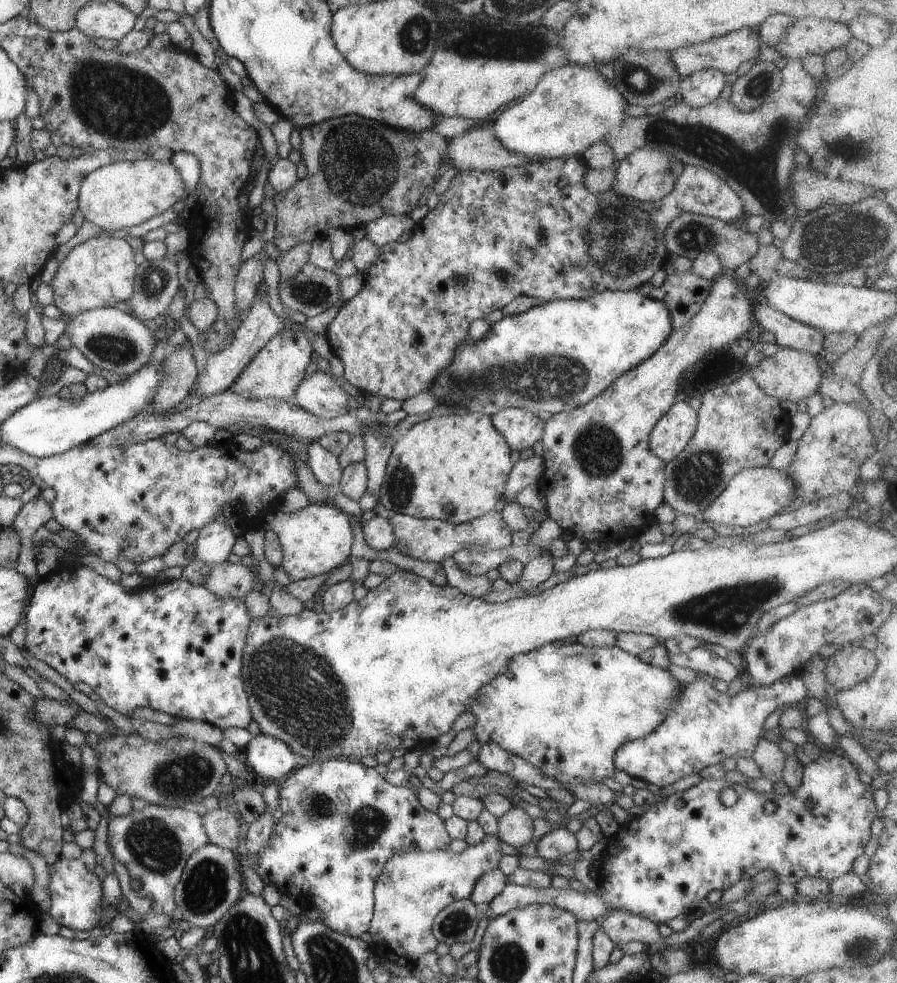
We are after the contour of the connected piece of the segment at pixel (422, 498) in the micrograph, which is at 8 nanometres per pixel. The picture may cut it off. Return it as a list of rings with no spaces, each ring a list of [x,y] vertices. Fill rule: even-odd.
[[[511,407],[498,410],[491,416],[476,412],[457,412],[456,414],[436,416],[420,421],[409,429],[403,430],[396,437],[391,449],[391,454],[389,454],[389,458],[385,465],[383,482],[381,482],[381,488],[379,488],[379,498],[377,502],[379,502],[385,510],[388,510],[390,514],[399,513],[418,519],[437,519],[441,522],[448,522],[451,524],[461,524],[473,520],[473,518],[477,518],[493,509],[497,504],[497,501],[503,496],[505,479],[507,478],[513,463],[510,458],[512,451],[518,452],[521,448],[529,448],[529,446],[533,446],[533,444],[541,438],[543,423],[544,422],[530,410]]]

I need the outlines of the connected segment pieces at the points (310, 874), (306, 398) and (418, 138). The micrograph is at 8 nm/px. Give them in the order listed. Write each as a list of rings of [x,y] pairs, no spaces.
[[[339,758],[322,760],[321,762],[313,761],[302,768],[293,769],[278,782],[277,788],[279,788],[279,808],[283,815],[274,824],[267,842],[257,852],[257,866],[255,866],[254,870],[264,884],[273,885],[280,894],[284,893],[294,898],[303,911],[315,908],[318,912],[319,921],[331,930],[343,934],[343,936],[357,938],[368,930],[373,912],[375,881],[377,876],[381,874],[382,866],[387,858],[391,858],[393,854],[399,854],[399,852],[447,850],[451,841],[445,830],[444,820],[436,814],[425,812],[409,786],[392,786],[373,767],[367,767],[360,763],[359,760]]]
[[[318,370],[307,378],[303,376],[301,384],[294,390],[292,400],[299,408],[329,420],[351,413],[347,396],[335,378]]]
[[[350,114],[305,126],[298,129],[298,133],[301,141],[298,151],[307,173],[302,180],[297,179],[289,190],[279,191],[272,198],[275,214],[272,243],[280,253],[299,242],[310,243],[315,237],[326,237],[333,228],[351,230],[383,215],[408,215],[417,206],[423,190],[445,168],[443,158],[447,139],[433,130],[413,134]]]

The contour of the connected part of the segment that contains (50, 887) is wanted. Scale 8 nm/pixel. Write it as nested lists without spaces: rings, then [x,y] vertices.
[[[59,857],[47,867],[49,882],[47,882],[47,894],[49,894],[49,908],[47,914],[59,924],[73,931],[94,930],[97,931],[101,910],[105,908],[101,902],[102,881],[97,878],[95,872],[89,872],[80,859],[65,859]]]

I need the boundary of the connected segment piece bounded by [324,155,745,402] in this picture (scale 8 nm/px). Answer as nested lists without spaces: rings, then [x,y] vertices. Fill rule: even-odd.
[[[575,155],[567,158],[555,157],[550,161],[534,159],[533,162],[525,164],[523,168],[507,167],[491,172],[457,171],[457,174],[451,178],[447,190],[438,196],[439,200],[436,206],[429,209],[427,214],[416,222],[411,230],[411,236],[405,242],[393,241],[378,248],[373,266],[363,272],[364,282],[361,290],[339,307],[335,317],[325,328],[326,342],[331,347],[334,356],[342,362],[343,379],[347,380],[357,392],[361,392],[367,398],[379,396],[379,398],[389,398],[402,402],[417,392],[427,391],[427,388],[433,384],[433,378],[445,366],[449,366],[455,350],[465,343],[467,326],[471,321],[484,319],[491,310],[503,308],[516,296],[524,294],[525,296],[543,298],[544,301],[551,301],[553,299],[587,298],[604,290],[630,291],[636,289],[648,282],[653,273],[664,266],[668,252],[665,250],[663,242],[663,230],[675,216],[689,212],[721,220],[721,222],[730,222],[730,220],[745,215],[744,202],[741,198],[731,190],[726,182],[704,168],[684,165],[681,174],[673,182],[673,188],[663,198],[653,202],[639,202],[632,198],[625,198],[625,196],[619,196],[617,192],[613,192],[611,189],[607,192],[591,194],[583,184],[583,176],[587,170],[588,167],[582,155]],[[559,178],[566,179],[567,184],[563,188],[558,188],[556,185]]]

